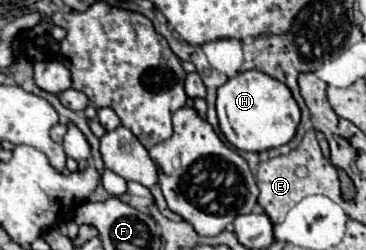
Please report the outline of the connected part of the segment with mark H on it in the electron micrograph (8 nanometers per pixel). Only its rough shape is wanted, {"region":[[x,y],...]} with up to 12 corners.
{"region":[[260,70],[218,88],[226,140],[244,152],[288,144],[300,108]]}

